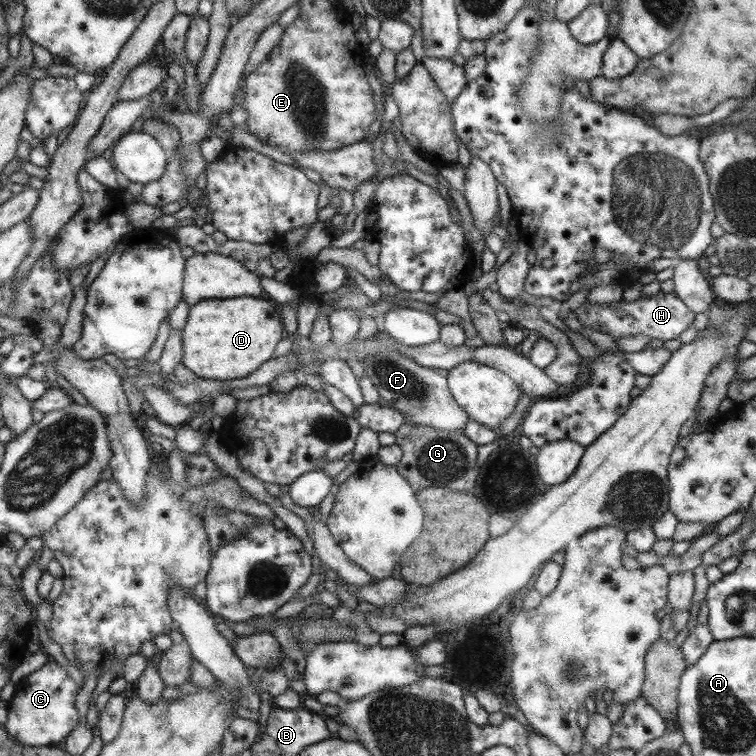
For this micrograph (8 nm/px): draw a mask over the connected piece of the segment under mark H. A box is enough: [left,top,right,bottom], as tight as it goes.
[575,291,694,341]

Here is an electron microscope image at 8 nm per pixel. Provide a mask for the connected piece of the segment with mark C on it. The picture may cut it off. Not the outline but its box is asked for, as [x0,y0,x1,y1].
[5,659,80,746]

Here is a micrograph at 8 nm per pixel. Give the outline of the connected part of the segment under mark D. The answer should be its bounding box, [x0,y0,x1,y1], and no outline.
[180,296,283,381]

